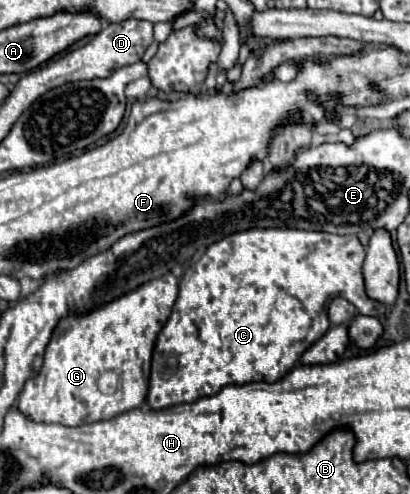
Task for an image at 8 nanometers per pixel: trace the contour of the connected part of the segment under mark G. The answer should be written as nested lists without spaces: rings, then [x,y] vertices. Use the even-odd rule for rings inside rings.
[[[166,273],[88,315],[70,315],[62,319],[46,347],[40,375],[28,379],[18,397],[18,411],[34,423],[78,427],[86,421],[108,421],[120,413],[142,407],[148,395],[156,337],[172,313],[176,295],[178,279]],[[106,371],[114,371],[120,377],[120,389],[114,395],[106,395],[98,389],[98,377]]]

